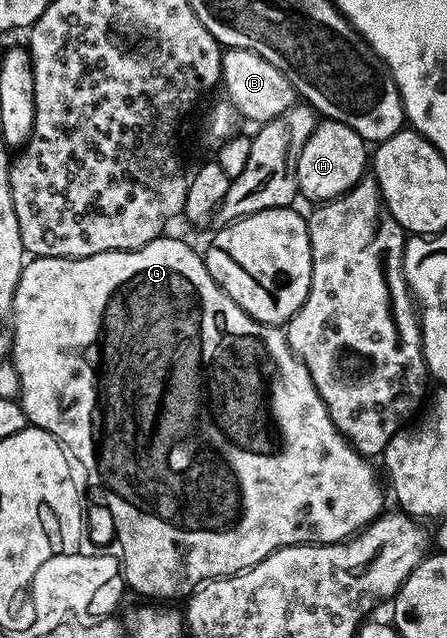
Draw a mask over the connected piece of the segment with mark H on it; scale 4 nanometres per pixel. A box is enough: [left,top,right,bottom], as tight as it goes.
[296,120,368,203]

